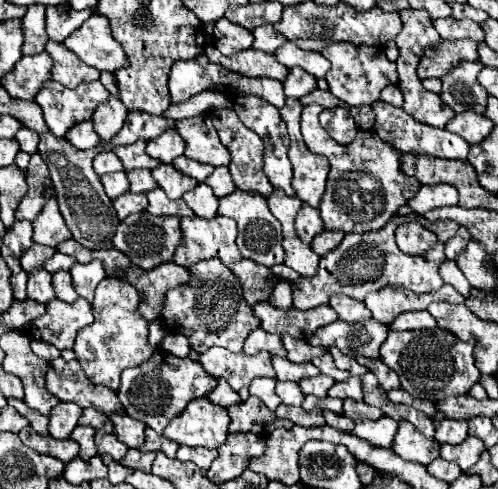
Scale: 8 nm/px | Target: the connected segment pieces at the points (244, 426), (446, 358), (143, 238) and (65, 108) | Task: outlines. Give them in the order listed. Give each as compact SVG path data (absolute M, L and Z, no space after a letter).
M250 396L246 402L240 402L238 406L228 408L230 416L230 434L240 434L240 432L256 432L266 436L268 432L284 426L292 428L294 424L290 420L280 420L272 410L268 410L262 400Z
M442 328L390 332L380 348L380 360L400 376L402 388L408 394L422 400L444 400L448 396L466 394L480 380L474 350L476 340L462 342L452 332Z
M142 212L142 214L132 214L126 220L122 220L112 242L120 252L124 252L142 270L154 270L160 264L172 262L174 250L184 244L184 234L182 234L180 218L176 218L176 216L174 218L172 216L152 216L148 212Z
M48 80L40 94L36 94L34 102L38 102L44 110L44 120L50 132L56 138L64 138L72 126L82 120L90 120L94 108L100 102L106 102L108 96L110 92L98 80L80 84L74 90L64 88L54 80Z

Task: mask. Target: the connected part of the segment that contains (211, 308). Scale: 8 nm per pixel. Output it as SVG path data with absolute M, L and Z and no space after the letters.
M206 260L200 262L196 266L190 268L192 270L192 284L188 288L174 288L172 292L168 292L166 296L166 304L164 304L164 316L162 320L166 322L166 326L172 332L180 332L188 338L190 348L196 352L206 352L210 346L222 346L230 352L242 352L244 340L246 336L260 328L260 320L254 316L254 310L246 304L246 300L242 298L242 288L240 282L236 280L236 276L232 276L232 272L228 272L228 268L224 268L218 260Z

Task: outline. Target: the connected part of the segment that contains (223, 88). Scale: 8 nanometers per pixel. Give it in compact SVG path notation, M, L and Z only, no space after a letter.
M200 54L196 56L196 60L180 60L172 66L172 72L170 72L170 104L182 104L186 100L190 100L192 96L204 92L204 90L218 90L222 94L228 94L232 96L234 94L254 94L266 102L270 102L272 106L276 108L282 108L284 102L286 102L286 96L284 96L284 90L282 90L282 82L280 80L260 80L260 78L246 78L242 74L236 74L220 64L212 64L206 54Z

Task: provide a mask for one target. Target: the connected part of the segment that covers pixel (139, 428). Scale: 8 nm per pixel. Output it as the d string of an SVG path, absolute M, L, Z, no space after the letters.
M112 414L110 420L114 424L114 434L128 448L140 448L144 444L144 428L146 426L140 424L140 420L132 420L128 414Z

